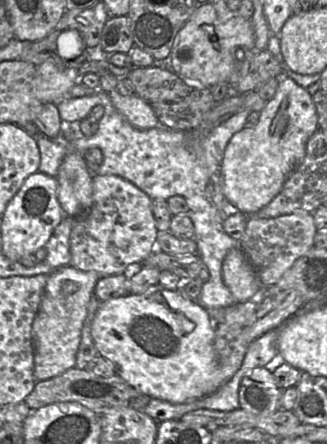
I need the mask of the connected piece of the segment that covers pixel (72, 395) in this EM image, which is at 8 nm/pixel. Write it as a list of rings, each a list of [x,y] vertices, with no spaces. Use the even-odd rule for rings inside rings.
[[[73,367],[66,372],[44,381],[36,382],[33,390],[25,399],[31,411],[59,402],[76,402],[97,414],[112,408],[126,407],[143,412],[151,397],[138,392],[118,375],[99,377],[85,369]]]

